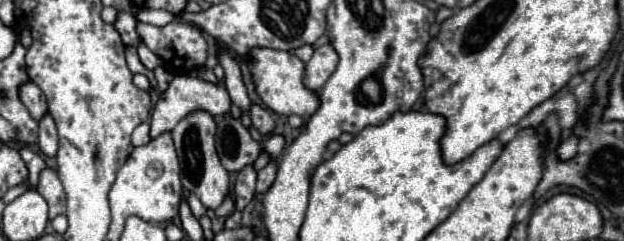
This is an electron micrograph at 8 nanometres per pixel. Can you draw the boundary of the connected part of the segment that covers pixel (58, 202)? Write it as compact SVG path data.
M44 169L42 171L36 191L46 199L48 207L50 207L50 219L54 219L56 215L62 215L66 211L64 187L62 187L62 183L60 183L54 169Z

